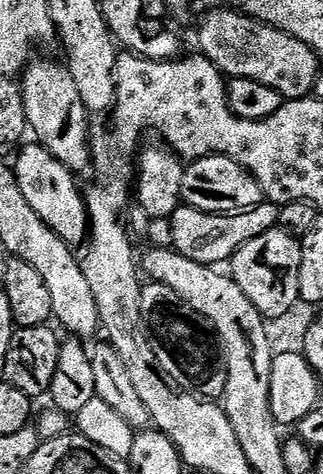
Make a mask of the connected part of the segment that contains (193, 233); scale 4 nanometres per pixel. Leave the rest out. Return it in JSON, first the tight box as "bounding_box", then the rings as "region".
{"bounding_box":[171,201,280,265],"region":[[[267,201],[260,203],[257,207],[250,207],[246,211],[222,215],[182,205],[171,217],[173,225],[172,247],[182,257],[190,257],[190,261],[209,265],[224,265],[231,260],[238,248],[254,241],[254,237],[262,237],[262,233],[277,230],[279,222],[280,207]]]}

